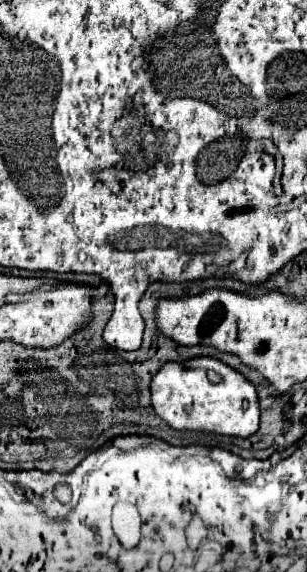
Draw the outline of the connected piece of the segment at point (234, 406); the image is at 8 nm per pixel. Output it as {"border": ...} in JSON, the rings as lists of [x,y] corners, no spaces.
{"border":[[[193,357],[187,363],[167,363],[151,377],[151,403],[155,413],[177,431],[205,431],[219,435],[251,437],[259,429],[259,403],[255,387],[237,371],[209,357]]]}

